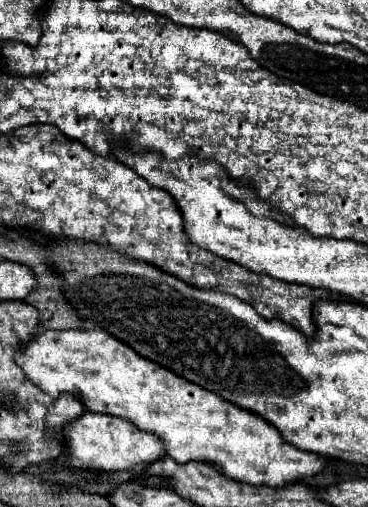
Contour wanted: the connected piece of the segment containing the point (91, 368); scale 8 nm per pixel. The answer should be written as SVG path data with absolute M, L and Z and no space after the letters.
M41 330L41 334L31 338L27 348L19 352L19 364L23 372L47 394L59 396L61 392L71 392L73 396L79 396L79 400L83 400L83 404L91 412L121 416L133 422L137 428L157 434L165 442L167 454L177 462L201 460L223 470L223 474L227 474L229 478L253 486L265 484L271 488L285 488L291 482L311 478L327 466L327 460L323 456L303 452L283 440L279 430L273 430L273 426L265 422L265 418L233 406L217 394L203 390L187 382L179 374L173 374L171 370L165 370L163 366L139 356L131 346L105 330Z

